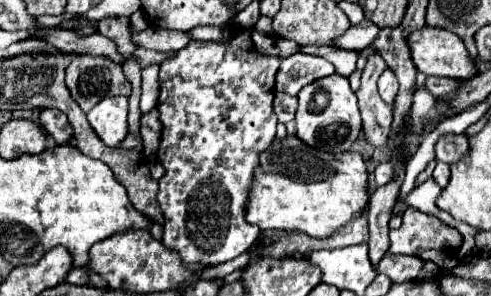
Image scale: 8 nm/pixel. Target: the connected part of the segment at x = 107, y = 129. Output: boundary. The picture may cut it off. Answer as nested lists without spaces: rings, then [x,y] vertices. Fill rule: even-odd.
[[[107,97],[87,113],[89,125],[107,147],[117,147],[127,135],[127,97]]]

